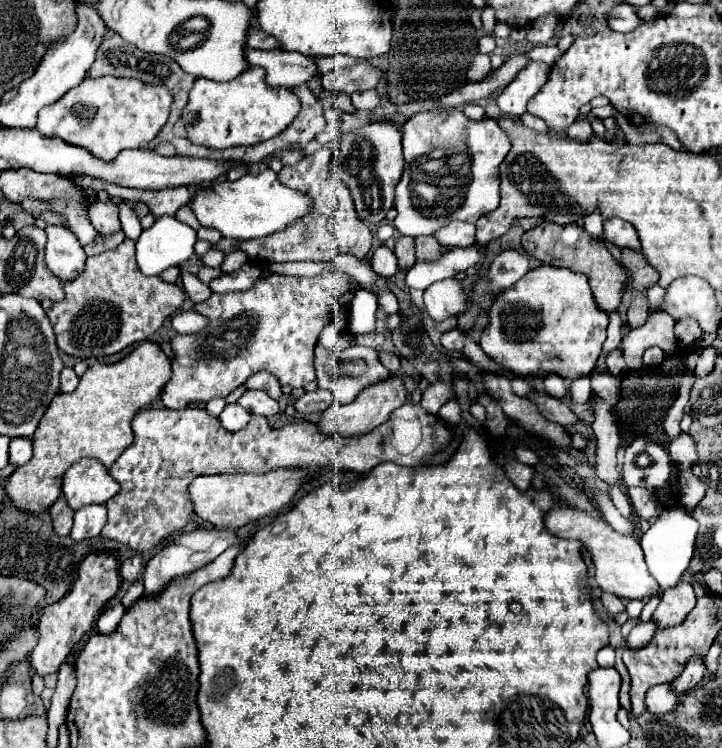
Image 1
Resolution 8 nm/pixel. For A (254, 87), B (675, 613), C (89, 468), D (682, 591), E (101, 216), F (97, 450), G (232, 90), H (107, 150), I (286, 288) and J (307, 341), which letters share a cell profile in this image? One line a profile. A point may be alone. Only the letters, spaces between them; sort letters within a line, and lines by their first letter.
A G
B D
C
E
F
H
I J

